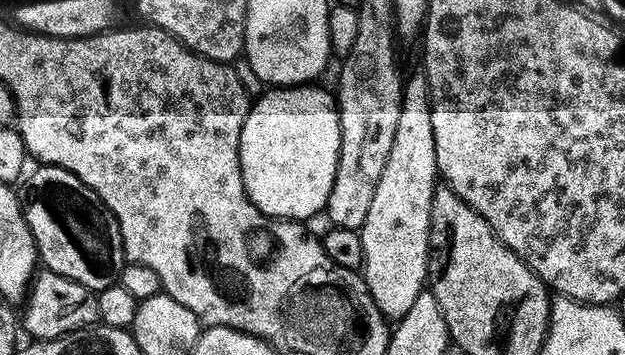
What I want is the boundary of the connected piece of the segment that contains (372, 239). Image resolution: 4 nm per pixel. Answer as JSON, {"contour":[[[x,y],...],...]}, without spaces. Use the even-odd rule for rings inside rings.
{"contour":[[[416,71],[409,78],[405,78],[402,89],[402,107],[398,111],[398,128],[394,130],[394,144],[390,147],[390,155],[386,158],[386,167],[382,167],[382,179],[378,179],[378,187],[374,191],[374,199],[370,202],[370,212],[366,214],[366,223],[358,230],[362,239],[362,255],[364,263],[362,266],[362,276],[378,311],[385,319],[399,319],[410,311],[414,299],[418,299],[420,293],[425,292],[428,279],[428,232],[430,231],[430,207],[432,206],[432,196],[438,188],[438,174],[436,172],[436,152],[434,151],[434,126],[430,123],[430,99],[429,87],[426,83],[423,72]]]}

